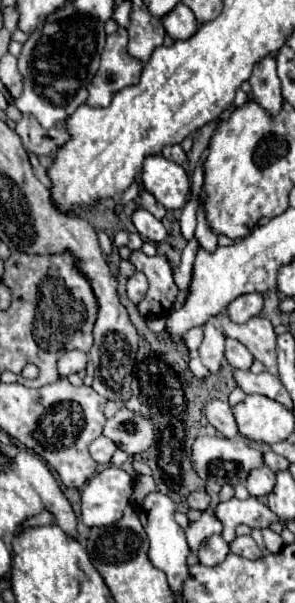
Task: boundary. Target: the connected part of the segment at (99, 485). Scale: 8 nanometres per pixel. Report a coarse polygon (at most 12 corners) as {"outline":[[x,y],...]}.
{"outline":[[109,466],[81,494],[89,528],[119,522],[135,478]]}

